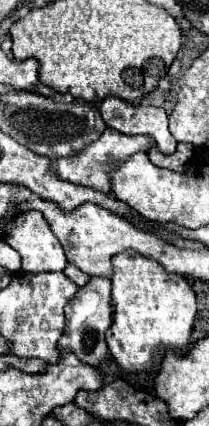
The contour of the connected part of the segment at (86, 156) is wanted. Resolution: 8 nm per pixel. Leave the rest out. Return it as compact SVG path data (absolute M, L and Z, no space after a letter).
M105 130L99 140L87 144L81 152L73 154L73 156L63 156L63 158L53 158L51 160L51 172L57 174L61 180L67 180L67 182L73 182L73 184L81 184L81 186L87 186L87 188L93 188L93 190L99 190L99 192L105 192L109 194L109 176L107 176L107 168L123 158L127 158L129 154L135 154L135 152L147 152L151 146L151 140L147 136L125 136L125 134L119 134L117 130Z

